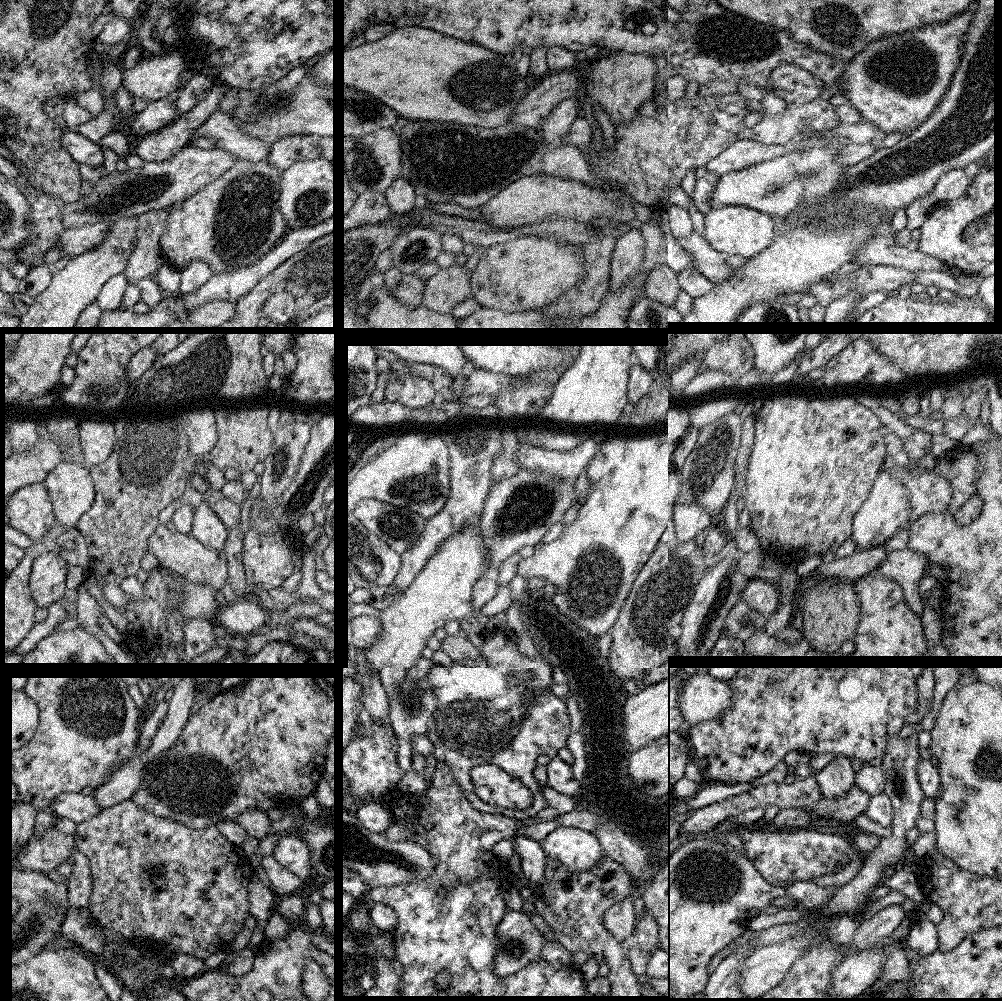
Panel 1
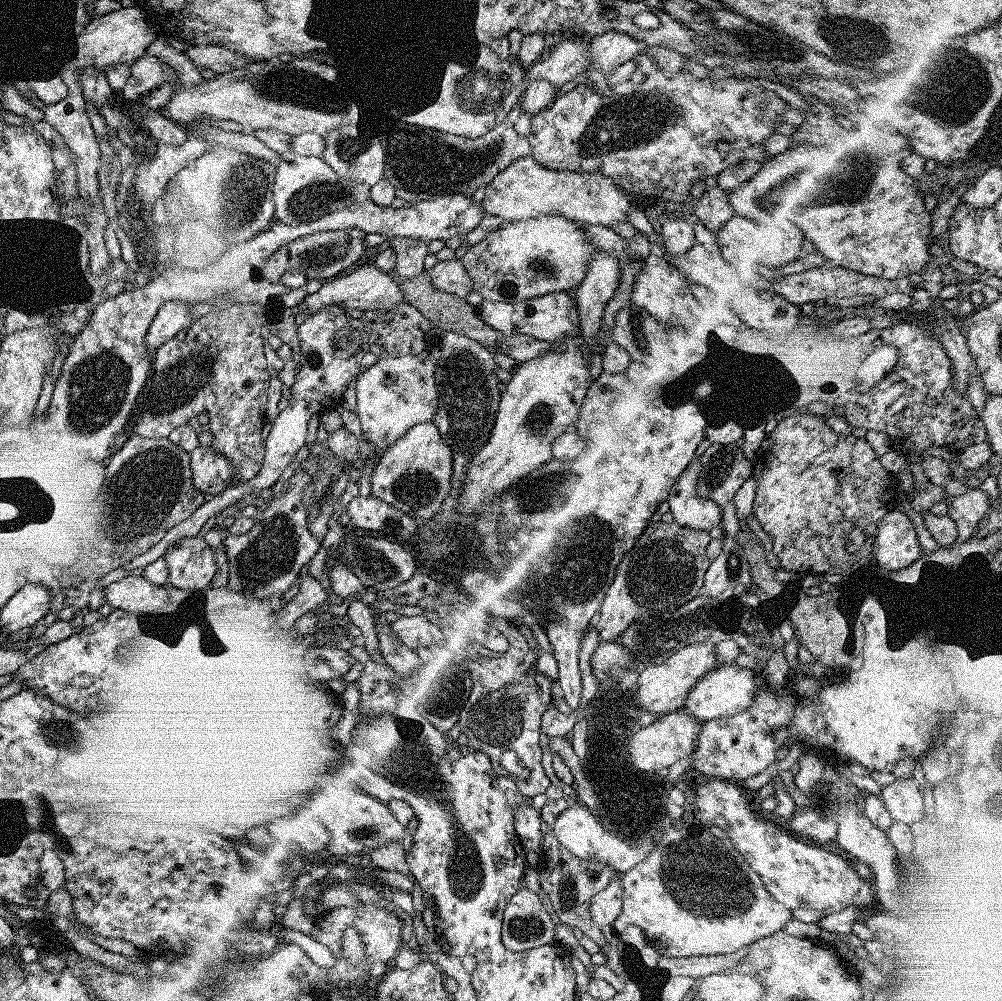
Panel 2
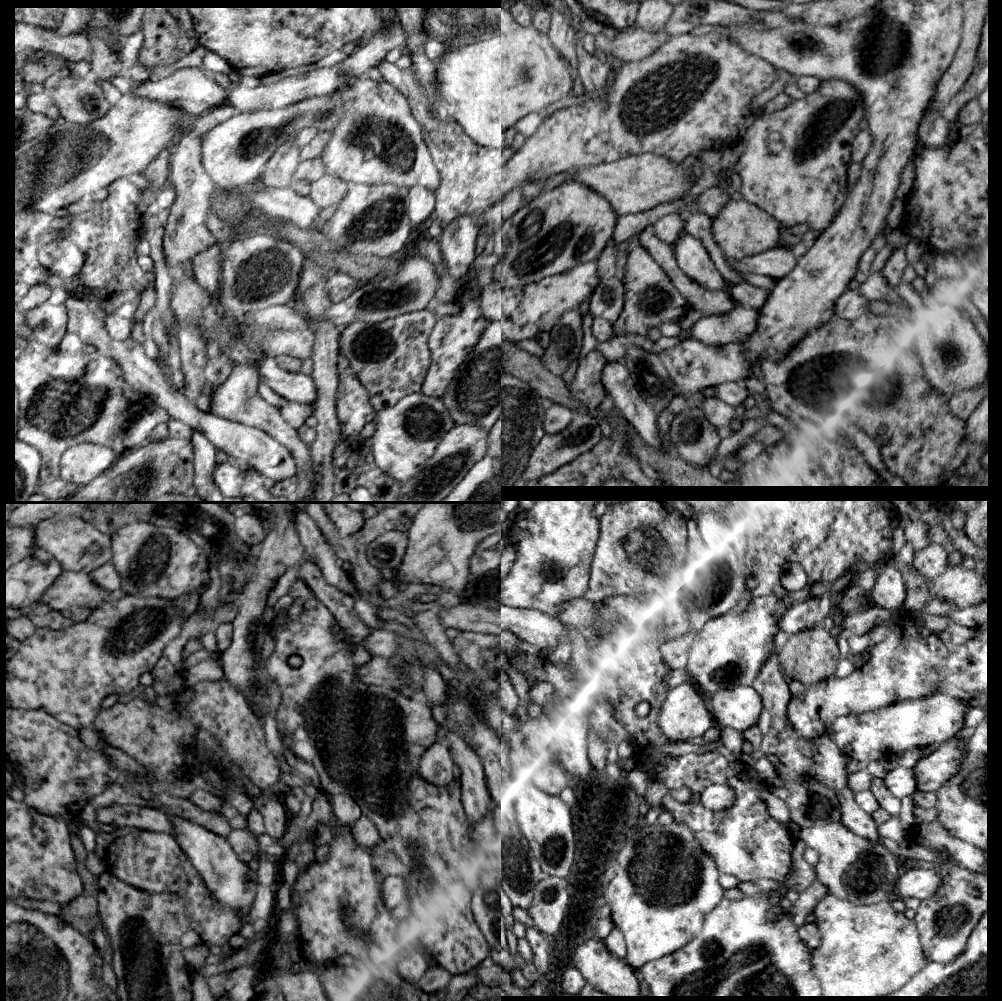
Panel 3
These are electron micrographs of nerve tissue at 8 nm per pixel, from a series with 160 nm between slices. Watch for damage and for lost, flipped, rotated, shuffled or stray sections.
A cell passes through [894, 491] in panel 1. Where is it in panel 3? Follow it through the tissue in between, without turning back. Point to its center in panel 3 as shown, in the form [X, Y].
[890, 591]

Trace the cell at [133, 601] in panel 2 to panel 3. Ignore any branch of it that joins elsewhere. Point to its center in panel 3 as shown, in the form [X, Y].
[71, 590]

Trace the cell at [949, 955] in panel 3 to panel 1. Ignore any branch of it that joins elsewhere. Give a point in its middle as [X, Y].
[970, 903]

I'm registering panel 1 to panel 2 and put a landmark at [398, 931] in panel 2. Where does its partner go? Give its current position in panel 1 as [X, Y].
[355, 949]

